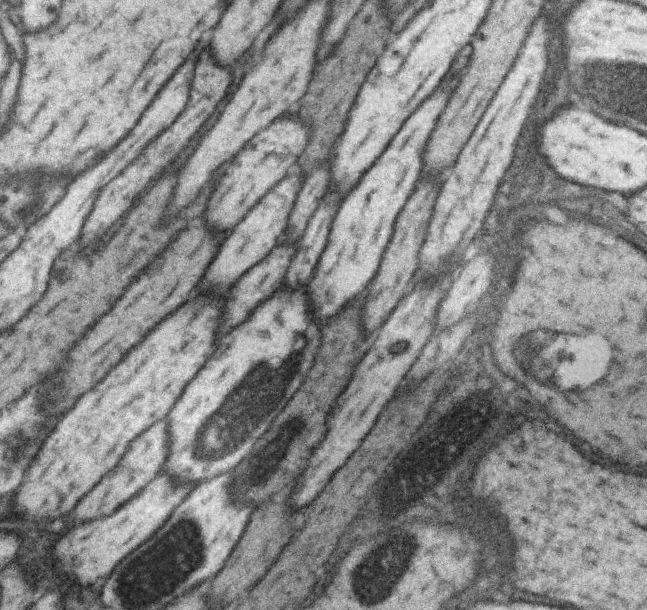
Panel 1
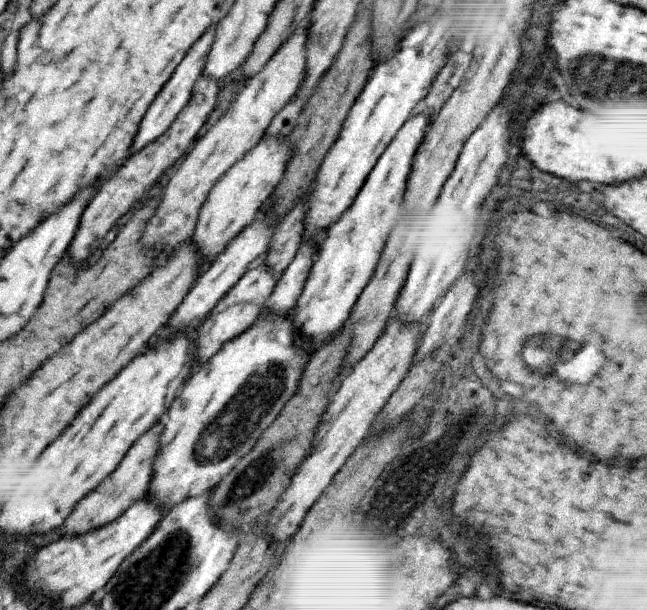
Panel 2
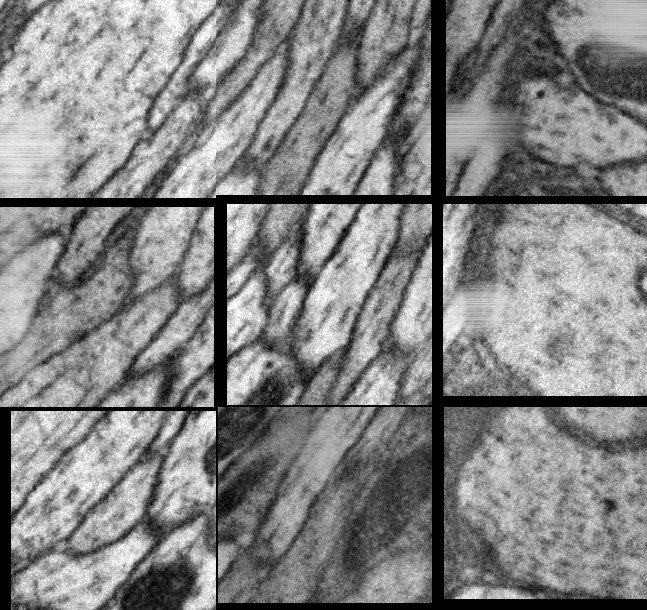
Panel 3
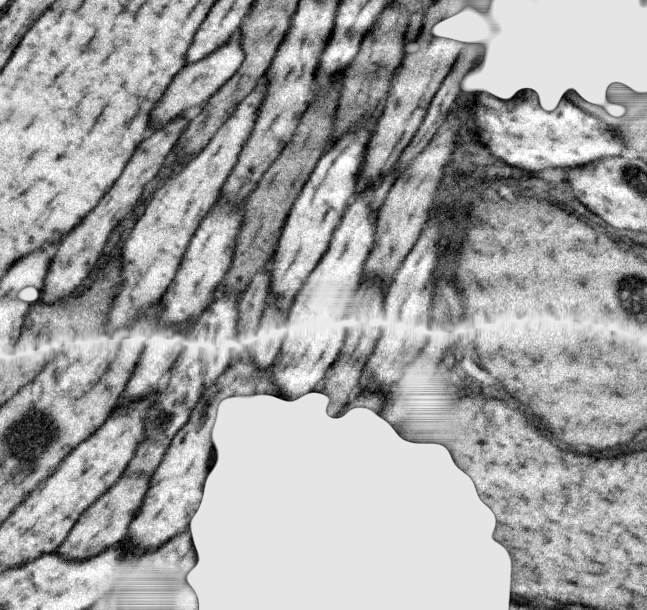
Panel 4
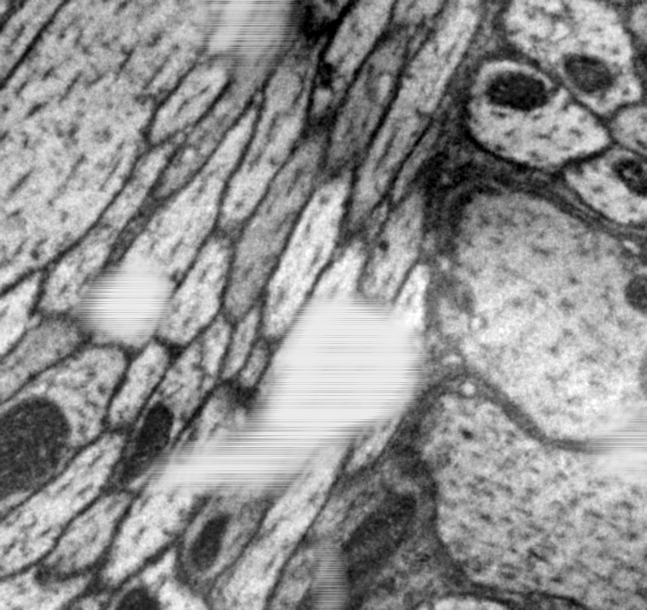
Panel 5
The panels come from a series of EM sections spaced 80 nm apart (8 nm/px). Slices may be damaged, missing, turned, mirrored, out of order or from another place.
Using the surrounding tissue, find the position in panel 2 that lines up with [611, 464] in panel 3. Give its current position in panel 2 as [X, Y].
[599, 476]

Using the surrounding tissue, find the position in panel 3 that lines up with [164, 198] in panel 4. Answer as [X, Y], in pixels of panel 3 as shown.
[170, 192]

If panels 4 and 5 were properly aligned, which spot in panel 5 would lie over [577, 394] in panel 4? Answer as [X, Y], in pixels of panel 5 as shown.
[571, 394]

